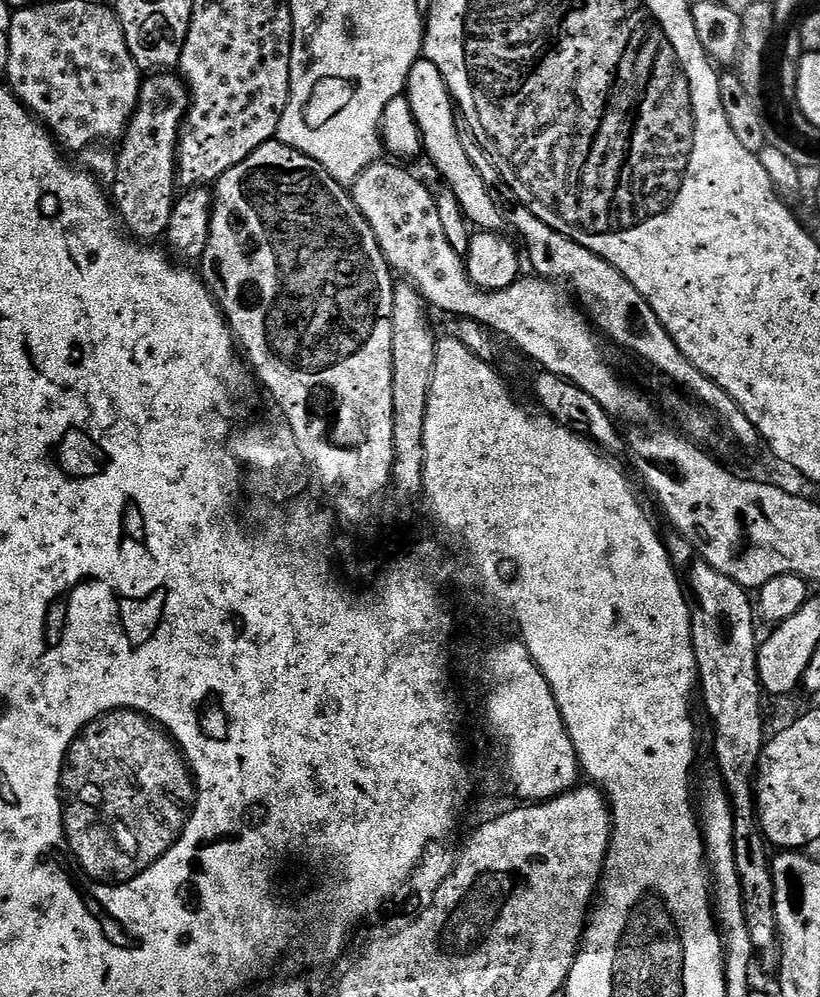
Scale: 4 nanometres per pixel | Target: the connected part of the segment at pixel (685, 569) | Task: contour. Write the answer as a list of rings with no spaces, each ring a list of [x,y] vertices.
[[[679,534],[667,537],[668,556],[677,576],[680,587],[688,597],[689,616],[692,619],[692,641],[696,655],[696,671],[698,673],[698,692],[704,695],[704,708],[712,719],[712,748],[716,769],[724,779],[728,797],[732,800],[734,814],[734,862],[738,862],[738,878],[742,882],[742,902],[746,910],[746,926],[750,930],[750,938],[755,955],[766,967],[775,969],[780,963],[778,951],[778,929],[776,926],[776,891],[772,877],[772,856],[770,845],[764,832],[760,829],[760,814],[756,811],[756,773],[760,770],[760,756],[764,752],[766,735],[764,736],[764,716],[760,713],[760,675],[758,674],[758,636],[756,640],[756,624],[758,617],[754,611],[754,600],[749,589],[738,582],[726,578],[714,566],[710,566],[696,553],[694,546]]]

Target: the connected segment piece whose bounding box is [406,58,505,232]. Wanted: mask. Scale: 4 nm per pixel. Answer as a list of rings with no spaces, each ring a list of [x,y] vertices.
[[[421,58],[414,62],[414,66],[408,74],[406,83],[406,97],[410,110],[413,111],[414,122],[420,128],[420,135],[423,137],[423,155],[428,155],[432,159],[434,167],[440,171],[441,181],[446,182],[446,186],[458,198],[460,208],[464,211],[464,218],[469,225],[486,232],[500,232],[505,227],[505,222],[497,212],[492,199],[484,187],[482,178],[478,178],[478,170],[474,170],[474,165],[470,163],[470,158],[466,158],[466,150],[462,142],[458,139],[458,112],[452,102],[452,96],[448,92],[446,82],[427,58]]]

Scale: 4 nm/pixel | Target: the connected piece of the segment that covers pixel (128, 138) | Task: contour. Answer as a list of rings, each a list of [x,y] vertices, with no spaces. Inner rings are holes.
[[[171,71],[149,75],[140,85],[136,108],[128,117],[127,125],[122,132],[122,139],[119,141],[120,152],[115,153],[116,174],[110,184],[110,200],[123,231],[137,241],[156,242],[159,236],[161,239],[167,233],[170,226],[170,214],[174,197],[178,192],[176,145],[180,142],[180,126],[186,119],[189,103],[188,86],[179,75]]]

